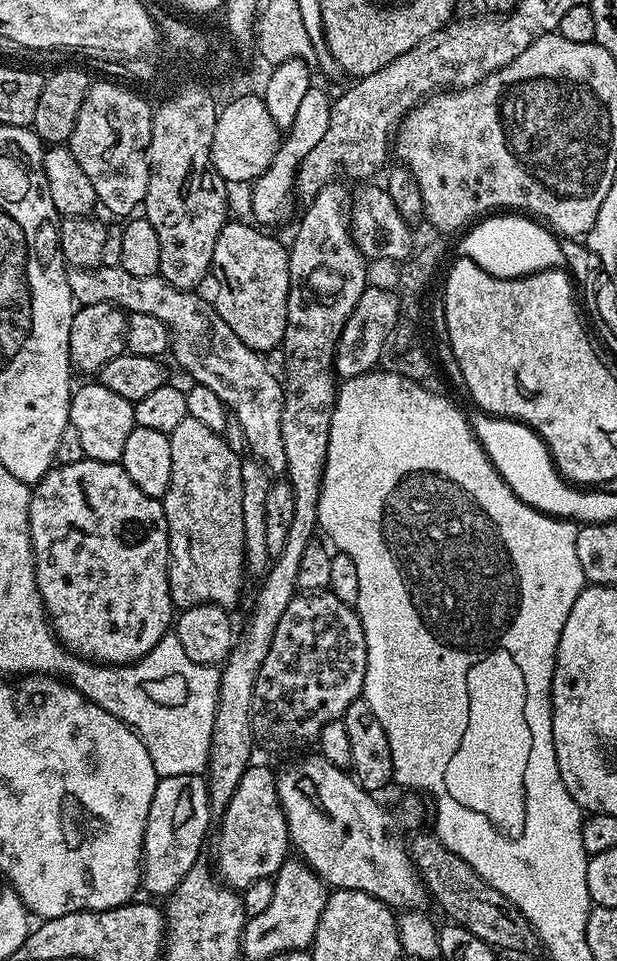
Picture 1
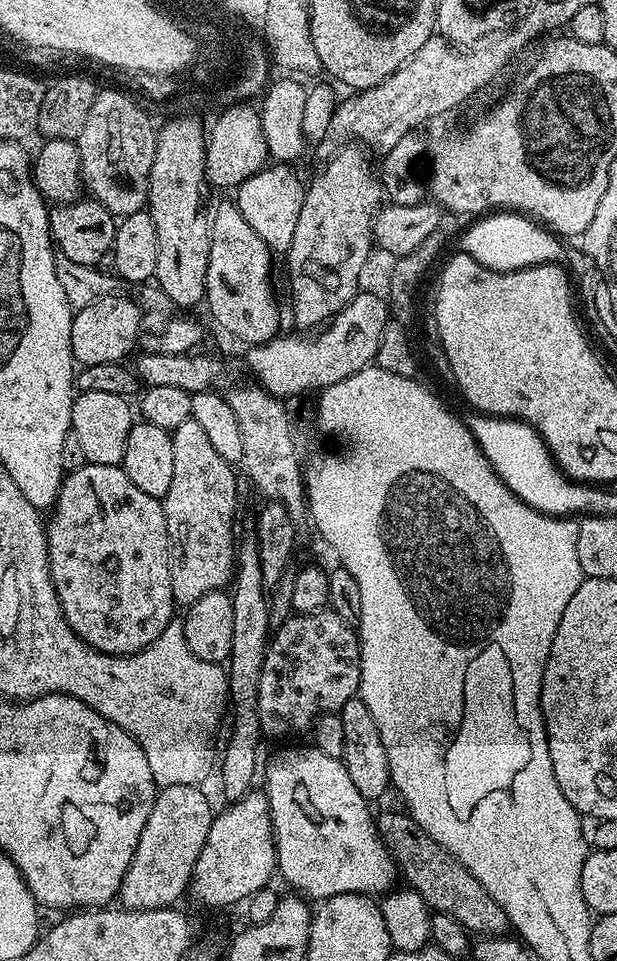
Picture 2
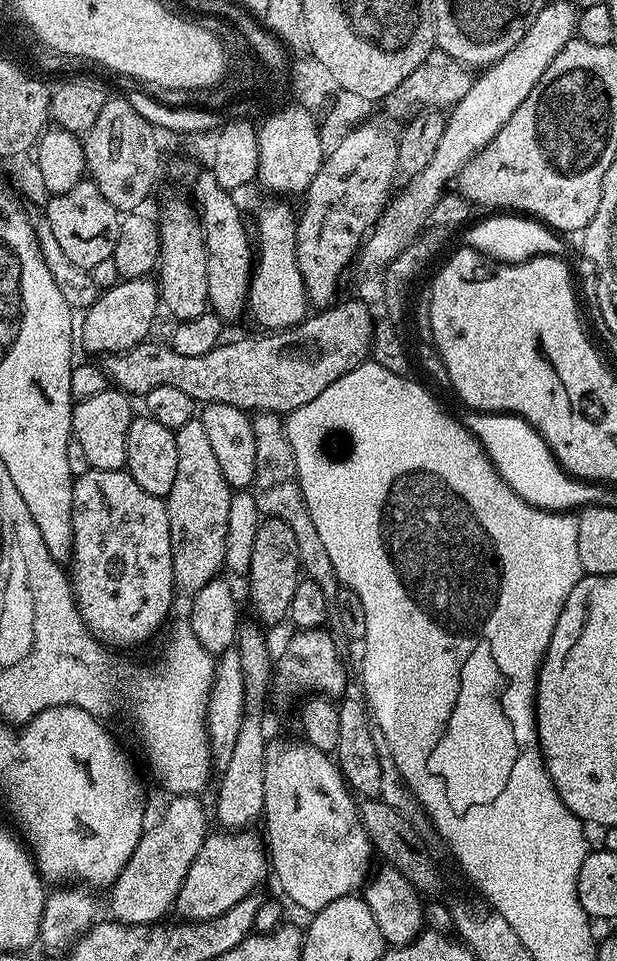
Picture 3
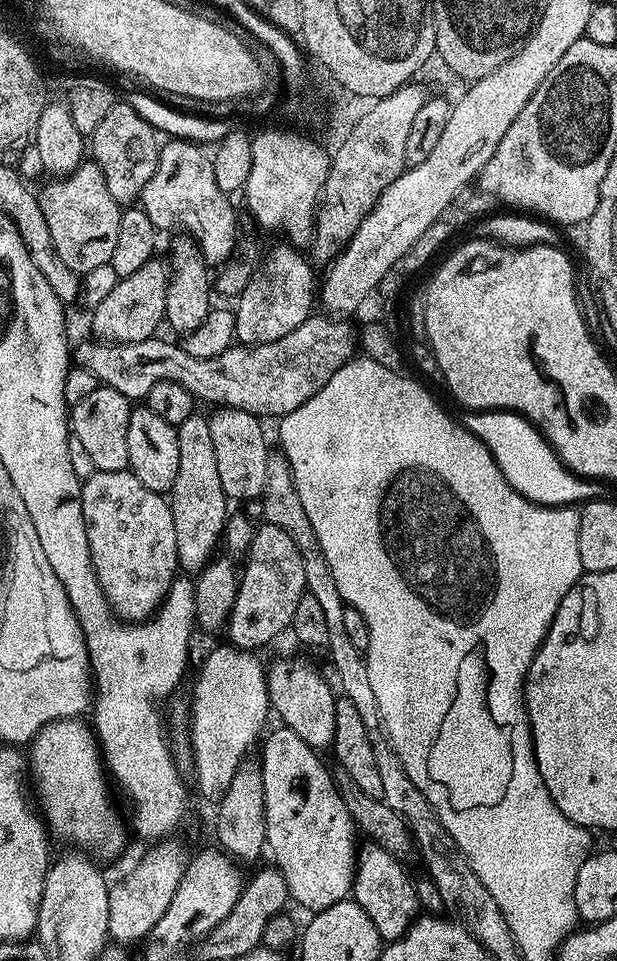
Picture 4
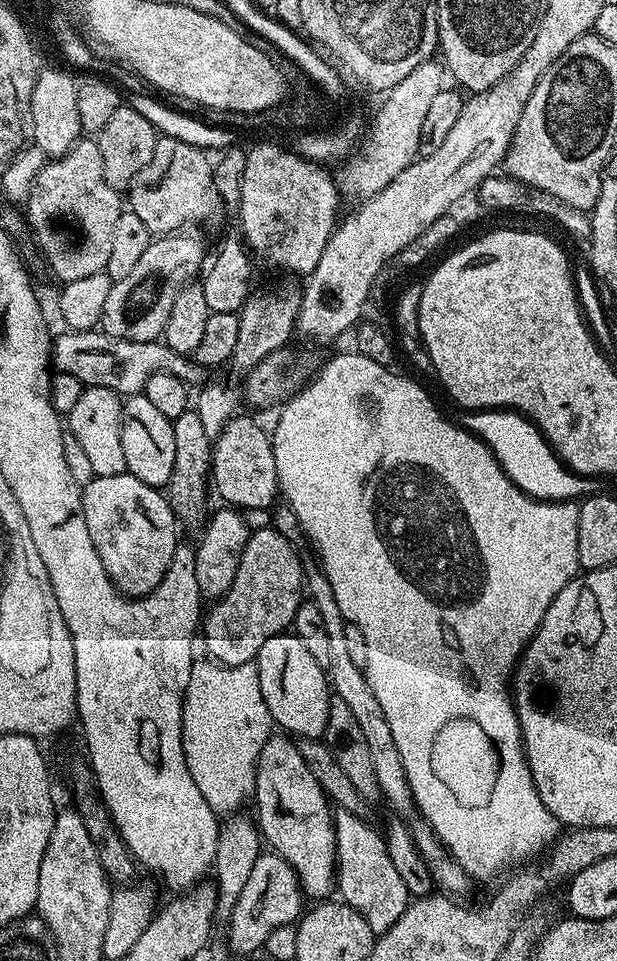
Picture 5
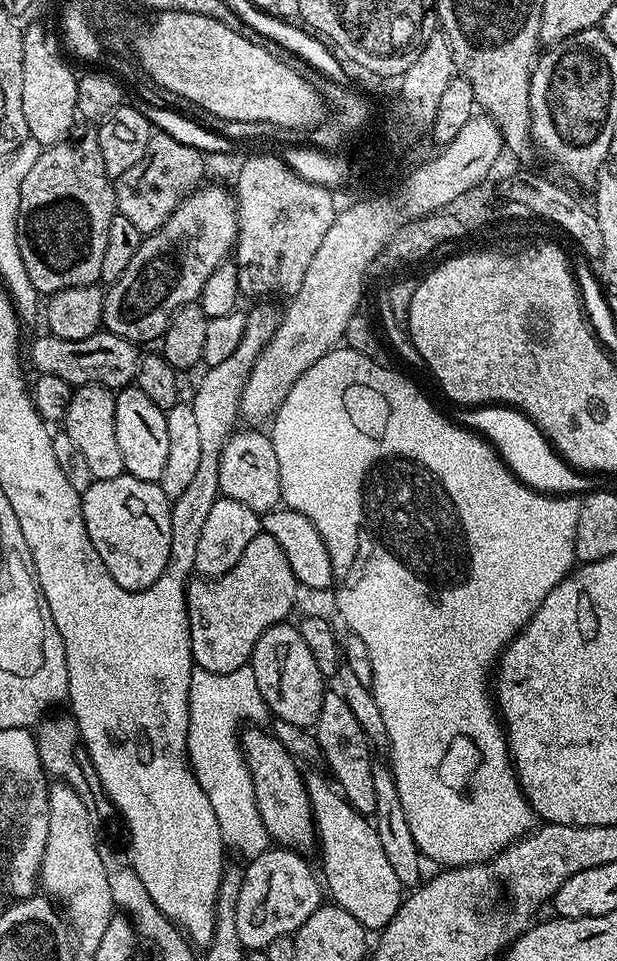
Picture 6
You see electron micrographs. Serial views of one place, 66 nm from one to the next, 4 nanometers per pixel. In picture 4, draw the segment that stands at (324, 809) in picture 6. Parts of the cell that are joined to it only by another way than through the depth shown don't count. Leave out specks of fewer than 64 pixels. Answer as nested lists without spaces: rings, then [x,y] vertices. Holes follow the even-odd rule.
[[[368,842],[356,854],[356,872],[352,875],[351,899],[356,901],[362,910],[374,922],[374,930],[378,930],[381,941],[399,940],[404,931],[412,925],[418,915],[413,877],[403,868],[401,861],[392,856],[382,846]]]

